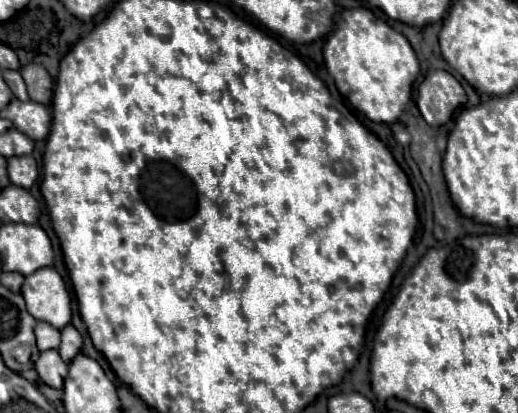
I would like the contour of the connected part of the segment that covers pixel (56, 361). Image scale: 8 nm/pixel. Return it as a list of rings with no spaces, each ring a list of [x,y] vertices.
[[[57,350],[41,352],[39,360],[35,362],[35,370],[47,386],[63,388],[63,380],[65,380],[65,374],[67,374],[67,364],[61,360]]]

